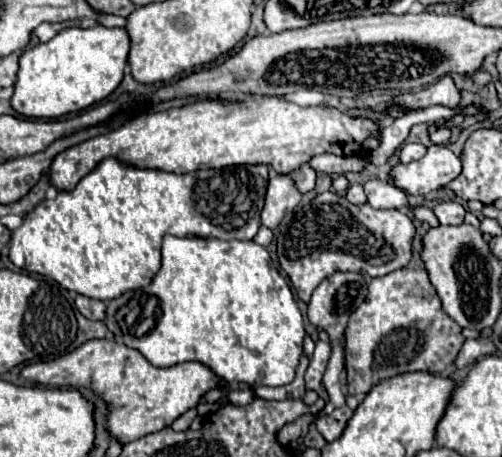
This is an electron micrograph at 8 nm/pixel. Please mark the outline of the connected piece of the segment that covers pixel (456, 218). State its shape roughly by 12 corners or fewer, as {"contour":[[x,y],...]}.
{"contour":[[458,202],[436,204],[440,224],[458,226],[464,210]]}

